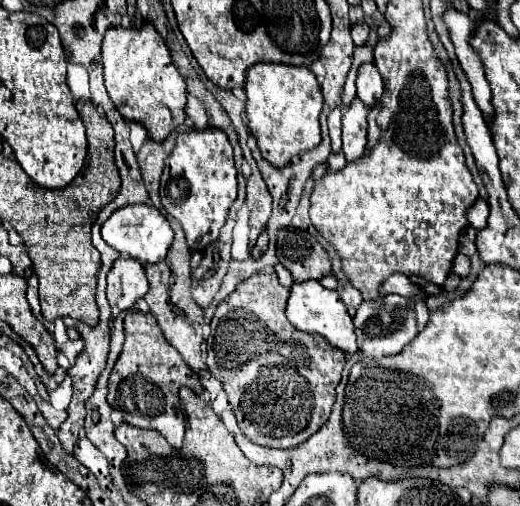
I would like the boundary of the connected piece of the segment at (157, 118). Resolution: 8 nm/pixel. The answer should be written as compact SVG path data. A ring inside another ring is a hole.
M144 21L140 27L136 25L110 27L102 41L102 63L104 63L104 81L106 81L108 95L124 119L142 123L148 129L152 139L166 139L170 131L182 125L186 117L184 113L186 83L184 83L184 77L178 73L164 39L160 37L160 33L154 29L152 23Z

